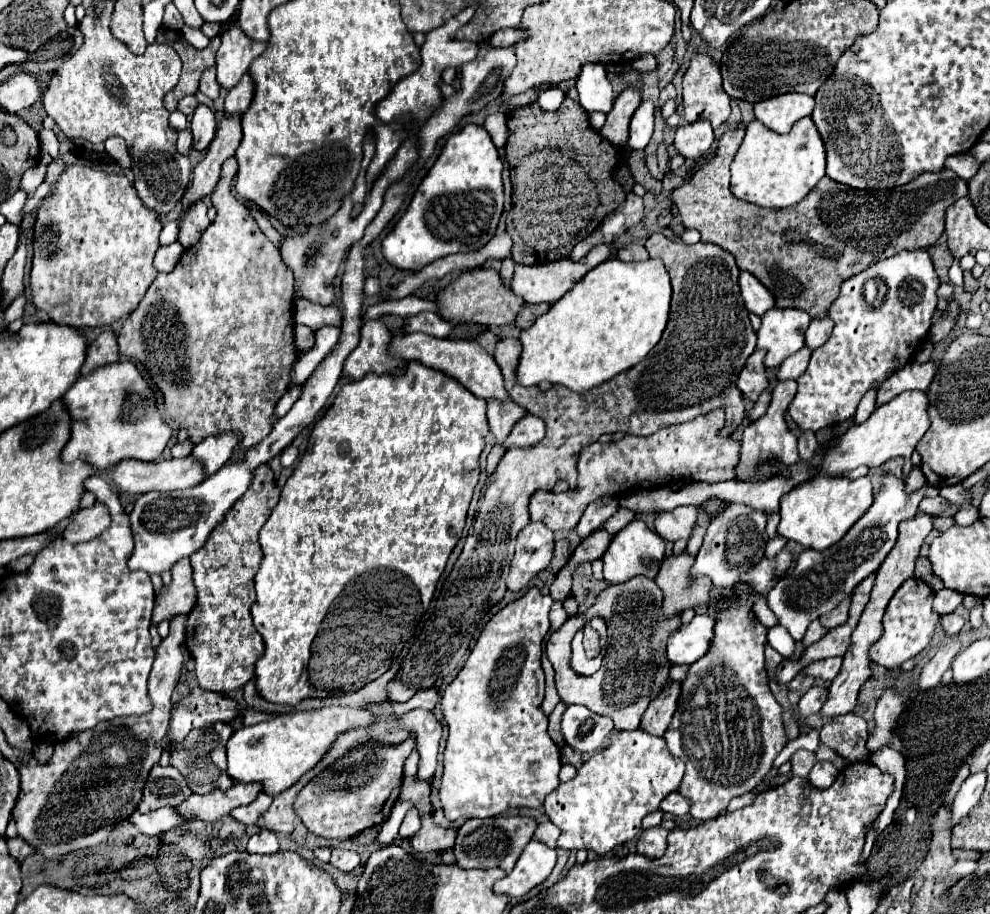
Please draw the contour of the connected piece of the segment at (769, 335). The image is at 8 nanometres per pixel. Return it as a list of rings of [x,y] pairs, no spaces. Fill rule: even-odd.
[[[772,308],[762,316],[758,334],[758,348],[766,350],[764,364],[778,368],[788,356],[804,346],[804,332],[810,316],[798,308]]]

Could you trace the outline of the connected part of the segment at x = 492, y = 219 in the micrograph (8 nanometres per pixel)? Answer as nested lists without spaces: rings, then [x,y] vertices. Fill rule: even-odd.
[[[466,124],[460,132],[452,134],[436,164],[420,182],[408,210],[382,240],[386,260],[400,270],[418,272],[438,258],[486,246],[496,234],[504,212],[502,168],[502,158],[482,126]]]

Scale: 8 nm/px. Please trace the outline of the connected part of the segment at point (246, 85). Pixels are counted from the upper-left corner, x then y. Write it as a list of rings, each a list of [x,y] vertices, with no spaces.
[[[246,72],[242,76],[242,80],[238,82],[238,86],[230,88],[226,94],[226,104],[224,104],[224,112],[226,114],[234,114],[234,112],[246,112],[250,102],[254,96],[254,82],[250,78],[250,74]]]

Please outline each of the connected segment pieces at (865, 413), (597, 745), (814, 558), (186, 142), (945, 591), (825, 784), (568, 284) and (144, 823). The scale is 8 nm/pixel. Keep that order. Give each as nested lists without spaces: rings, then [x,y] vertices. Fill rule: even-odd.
[[[870,390],[870,392],[866,392],[864,398],[860,400],[858,410],[856,410],[856,414],[854,414],[854,422],[856,422],[856,424],[862,424],[874,410],[876,410],[876,390]]]
[[[568,706],[562,718],[562,734],[566,744],[582,754],[600,750],[612,728],[612,718],[594,714],[586,706]]]
[[[890,474],[884,476],[882,484],[884,486],[874,496],[874,504],[870,506],[870,510],[846,532],[842,542],[836,542],[834,546],[830,546],[830,550],[804,550],[798,556],[792,574],[784,576],[774,586],[774,590],[770,590],[768,606],[780,618],[780,626],[788,628],[790,636],[796,642],[804,638],[806,628],[812,620],[820,618],[822,614],[836,608],[842,600],[852,596],[854,588],[878,570],[898,538],[898,524],[916,516],[918,504],[924,496],[938,496],[940,492],[932,486],[922,486],[922,490],[918,490],[916,494],[906,494],[904,482]]]
[[[178,130],[178,152],[188,154],[192,146],[192,134],[190,130]]]
[[[942,588],[936,592],[934,596],[934,610],[944,610],[944,612],[954,612],[960,604],[962,604],[964,596],[950,590],[950,588]]]
[[[822,760],[822,762],[816,762],[816,766],[810,770],[808,778],[810,778],[810,782],[816,788],[830,788],[832,782],[834,782],[834,778],[836,778],[836,774],[838,774],[836,766],[832,762]]]
[[[600,244],[600,246],[596,246],[596,250],[590,250],[590,252],[586,254],[586,258],[582,258],[580,262],[572,262],[570,258],[562,258],[562,260],[554,260],[554,262],[546,262],[546,264],[534,264],[534,266],[516,264],[516,268],[514,268],[514,278],[512,278],[512,292],[514,292],[516,296],[520,296],[520,298],[522,298],[524,302],[528,302],[528,304],[540,304],[540,302],[554,304],[554,302],[558,302],[576,282],[580,282],[586,272],[590,272],[594,266],[598,266],[598,264],[604,262],[606,258],[610,258],[610,246],[608,246],[608,244]]]
[[[162,808],[162,810],[154,810],[150,814],[142,814],[142,812],[134,810],[130,814],[128,822],[132,822],[146,836],[152,836],[152,834],[158,836],[170,828],[186,824],[186,818],[182,818],[174,808]]]

